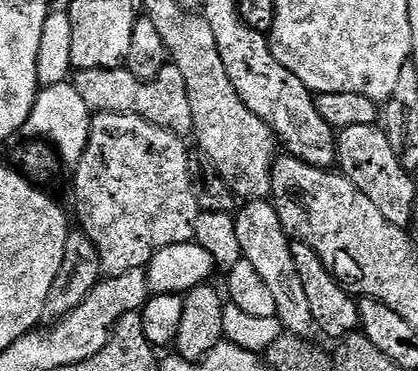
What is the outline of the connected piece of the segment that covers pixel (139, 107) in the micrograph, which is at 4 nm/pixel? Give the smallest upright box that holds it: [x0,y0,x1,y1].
[75,63,192,138]

